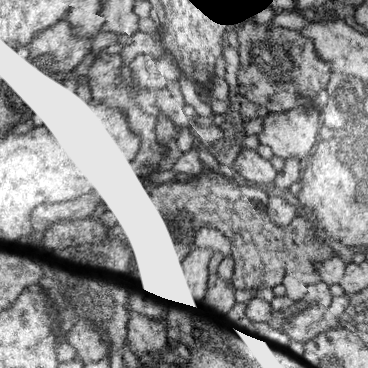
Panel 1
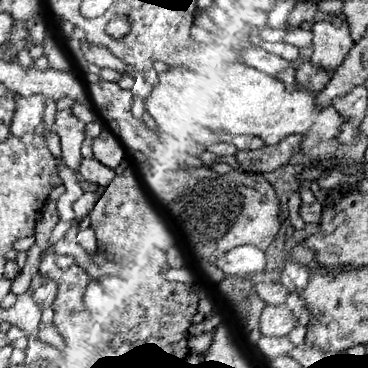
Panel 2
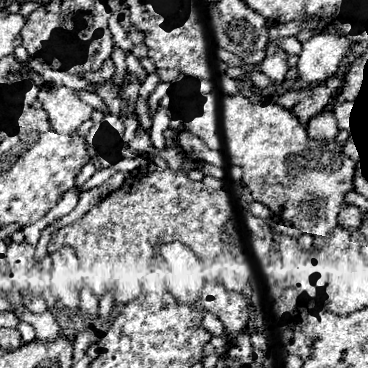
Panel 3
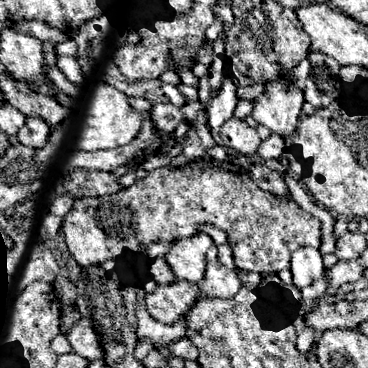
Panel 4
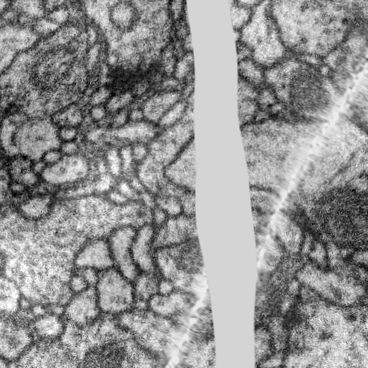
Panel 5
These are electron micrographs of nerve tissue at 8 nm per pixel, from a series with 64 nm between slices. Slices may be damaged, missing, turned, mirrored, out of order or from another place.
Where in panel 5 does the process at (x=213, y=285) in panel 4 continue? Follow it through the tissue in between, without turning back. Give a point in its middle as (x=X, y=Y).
(x=84, y=309)

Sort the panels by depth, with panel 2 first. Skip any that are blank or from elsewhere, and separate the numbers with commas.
2, 3, 4, 1, 5

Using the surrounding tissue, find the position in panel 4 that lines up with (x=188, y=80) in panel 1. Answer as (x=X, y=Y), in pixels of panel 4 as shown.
(x=167, y=51)

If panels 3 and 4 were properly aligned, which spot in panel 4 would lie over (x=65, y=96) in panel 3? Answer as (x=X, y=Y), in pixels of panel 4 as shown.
(x=276, y=97)

